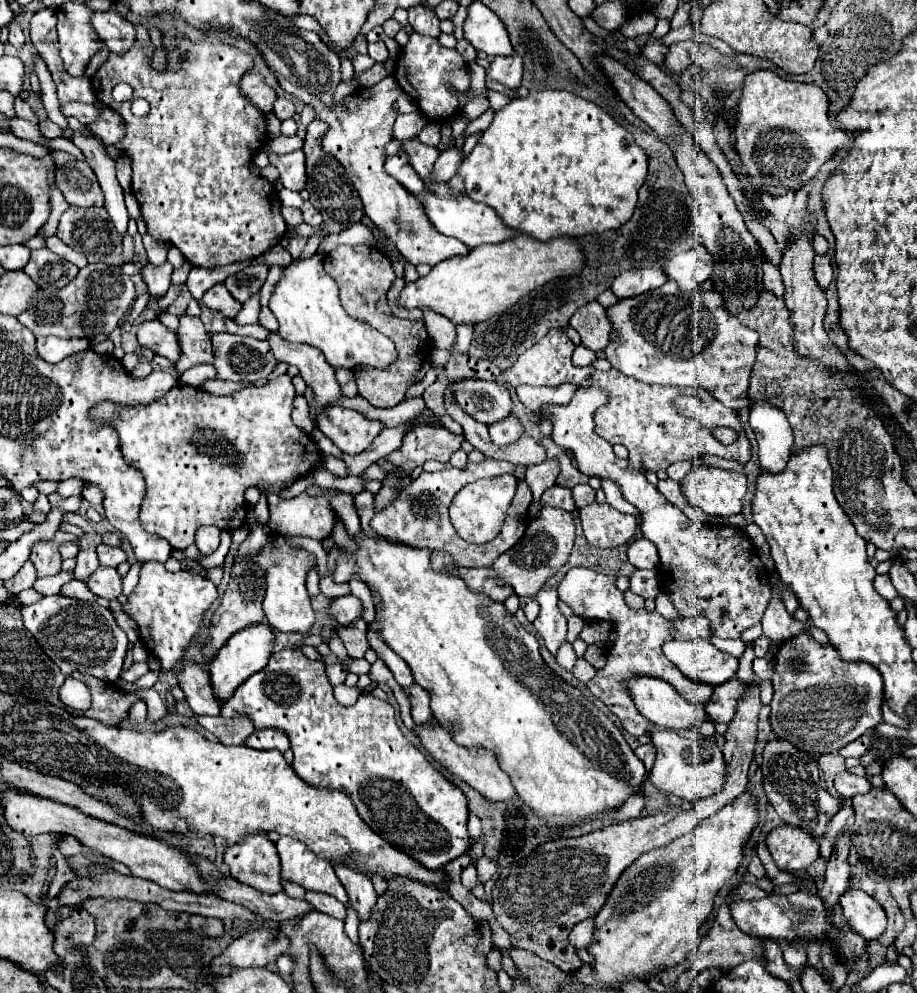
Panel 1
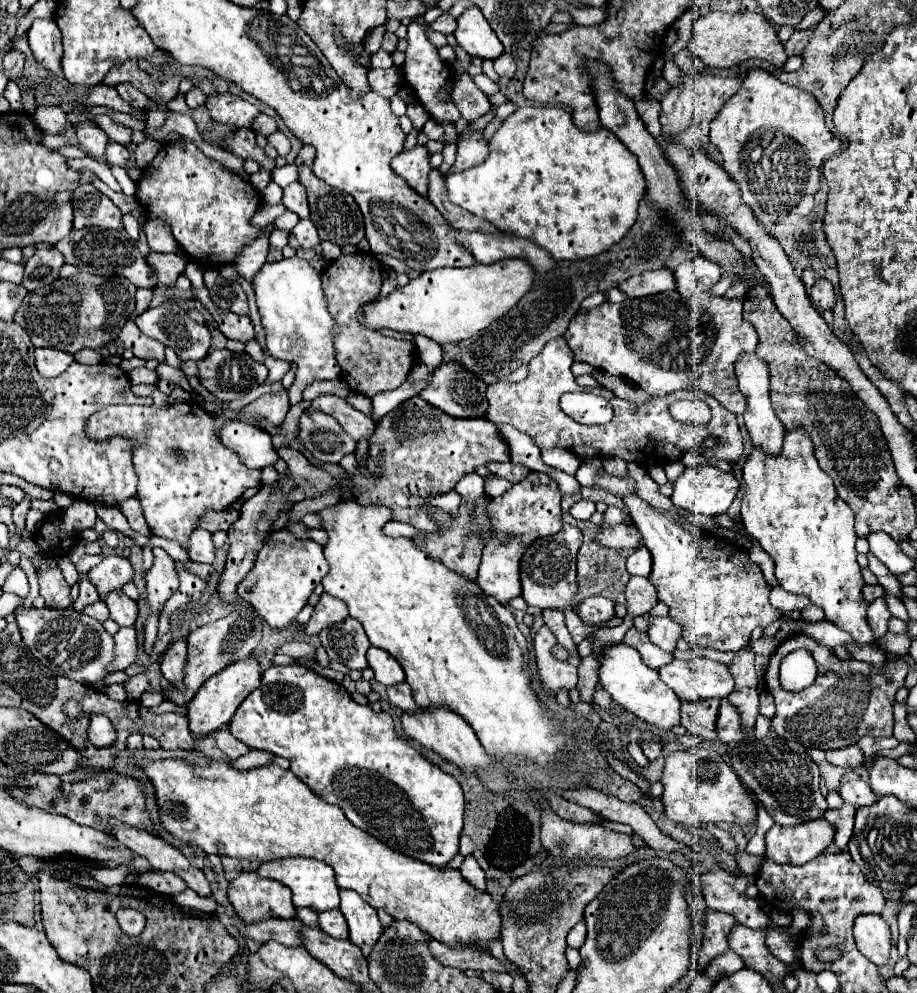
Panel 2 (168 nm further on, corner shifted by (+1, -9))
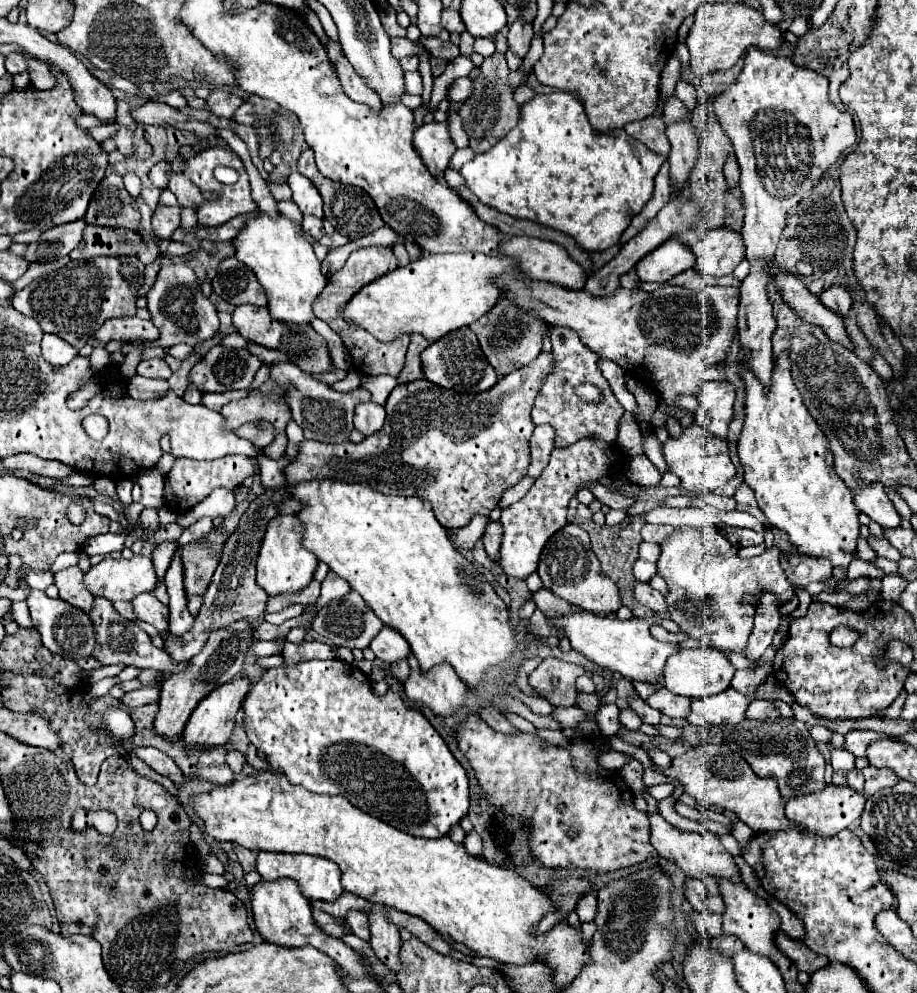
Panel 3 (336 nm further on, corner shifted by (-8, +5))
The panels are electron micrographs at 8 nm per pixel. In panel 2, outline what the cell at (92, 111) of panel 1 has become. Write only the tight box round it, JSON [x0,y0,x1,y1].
[94,116,132,146]

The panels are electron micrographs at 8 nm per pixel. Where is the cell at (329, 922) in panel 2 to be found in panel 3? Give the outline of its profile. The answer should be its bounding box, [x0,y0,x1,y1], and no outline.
[345,910,371,940]

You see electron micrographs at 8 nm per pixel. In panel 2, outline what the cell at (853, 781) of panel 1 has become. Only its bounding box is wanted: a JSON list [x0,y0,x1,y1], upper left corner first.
[840,780,878,806]

